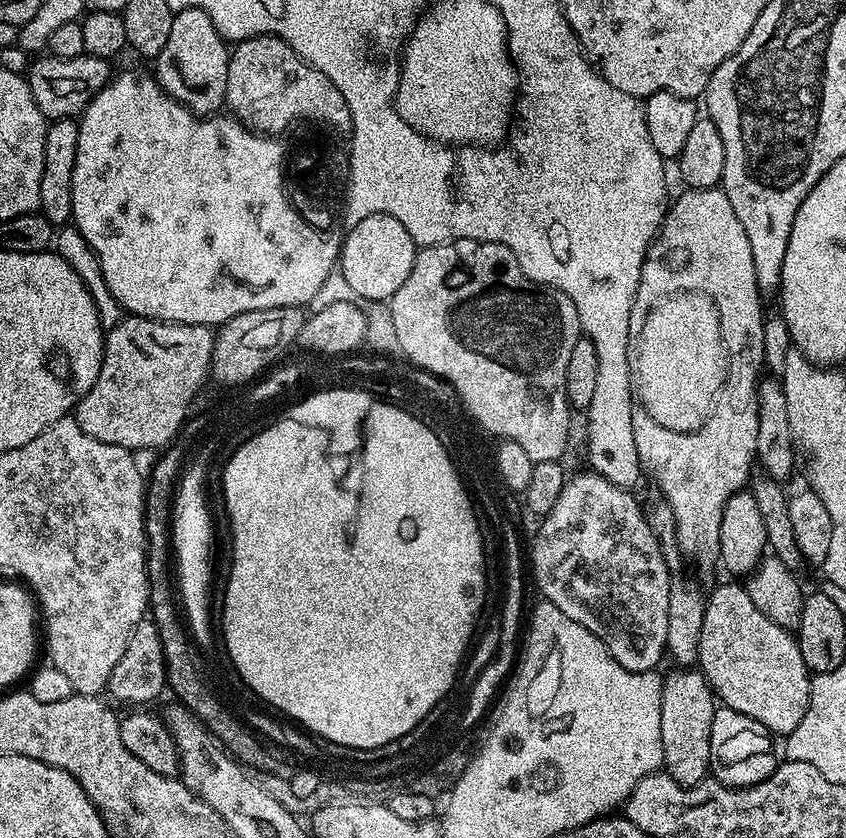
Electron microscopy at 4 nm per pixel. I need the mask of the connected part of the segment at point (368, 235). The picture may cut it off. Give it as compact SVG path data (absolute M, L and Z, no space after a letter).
M374 215L370 218L362 218L362 222L358 222L358 226L347 229L346 235L340 246L338 263L344 268L346 281L350 282L354 296L361 301L366 300L364 302L391 301L398 286L402 286L402 282L406 282L406 274L410 274L410 266L414 266L414 258L418 251L418 245L410 238L410 234L406 234L406 226L402 226L402 222L398 222L398 218Z

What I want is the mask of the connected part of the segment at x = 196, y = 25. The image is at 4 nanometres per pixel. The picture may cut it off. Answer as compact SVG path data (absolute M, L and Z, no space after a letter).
M183 8L173 15L170 39L162 46L162 54L154 58L154 75L160 89L179 104L185 104L195 116L211 116L226 104L229 55L229 45L214 22L210 22L210 14L200 8Z

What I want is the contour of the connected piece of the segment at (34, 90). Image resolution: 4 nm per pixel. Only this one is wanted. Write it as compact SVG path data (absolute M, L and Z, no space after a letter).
M44 54L29 63L26 79L30 94L34 94L34 102L44 117L49 121L66 120L79 117L88 103L107 86L114 75L113 69L108 67L109 61L97 56L85 54L78 58L58 58Z

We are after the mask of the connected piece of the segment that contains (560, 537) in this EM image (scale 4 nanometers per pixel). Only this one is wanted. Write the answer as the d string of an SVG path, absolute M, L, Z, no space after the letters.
M591 470L580 472L577 476L569 475L562 486L562 494L558 494L558 502L554 502L554 510L550 510L550 514L546 514L539 521L540 529L532 540L532 576L540 587L539 595L554 606L558 606L558 610L562 610L566 618L574 618L578 626L586 626L590 634L594 634L604 643L606 650L614 658L614 662L618 662L618 666L631 672L650 672L659 669L660 659L665 659L666 656L666 625L670 615L670 594L674 577L668 573L669 561L664 559L664 549L656 533L648 524L645 509L643 507L640 509L639 502L632 495L629 489L614 486L614 482L602 478L597 472Z

